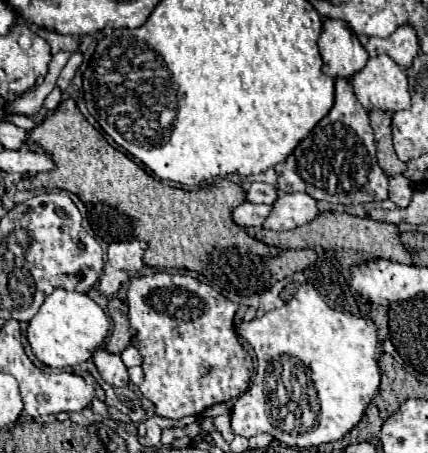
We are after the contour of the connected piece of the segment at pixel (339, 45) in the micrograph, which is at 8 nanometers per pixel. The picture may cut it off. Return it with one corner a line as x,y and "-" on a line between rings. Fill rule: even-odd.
325,19
317,45
323,57
323,71
329,77
351,77
369,59
357,35
343,19

